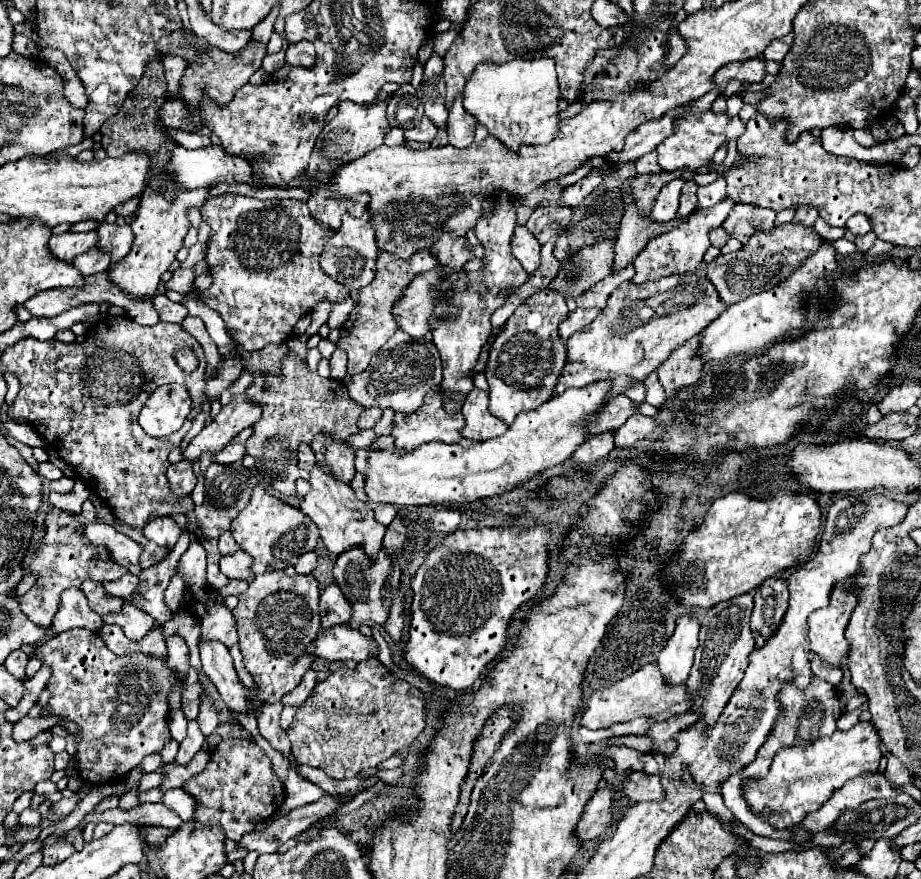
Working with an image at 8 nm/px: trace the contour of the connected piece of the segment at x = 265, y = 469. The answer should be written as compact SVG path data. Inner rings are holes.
M293 350L281 360L279 374L261 374L255 376L249 388L245 390L247 400L261 406L261 418L253 426L255 432L247 440L247 454L255 458L255 470L267 484L287 496L297 496L295 482L299 478L297 458L295 456L299 444L313 442L315 434L329 434L333 440L345 440L351 434L359 432L357 418L363 408L353 402L347 394L347 386L333 378L323 378L317 372L311 372L305 360Z

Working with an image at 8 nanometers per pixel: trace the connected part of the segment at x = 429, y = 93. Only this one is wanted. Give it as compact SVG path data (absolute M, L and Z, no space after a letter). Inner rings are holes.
M431 54L431 58L423 66L423 80L417 88L419 100L425 106L425 116L437 126L437 136L431 146L445 146L447 144L447 114L445 108L445 82L443 82L443 58Z

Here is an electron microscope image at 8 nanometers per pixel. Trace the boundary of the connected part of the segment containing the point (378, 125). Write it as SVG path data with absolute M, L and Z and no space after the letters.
M341 102L337 116L321 130L317 144L311 154L309 168L339 168L355 158L365 156L369 150L383 144L385 134L391 130L387 116L385 116L387 102L375 102L375 104L353 104L353 102Z

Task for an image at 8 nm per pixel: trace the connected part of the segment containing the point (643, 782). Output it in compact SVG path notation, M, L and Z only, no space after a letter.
M643 772L627 774L627 778L621 782L621 792L629 798L629 802L663 800L663 788L659 784L659 776L645 776Z

